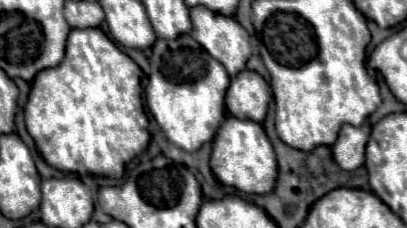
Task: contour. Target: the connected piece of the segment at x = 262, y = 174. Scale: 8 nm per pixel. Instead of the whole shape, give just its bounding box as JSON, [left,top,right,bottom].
[210,116,278,194]

